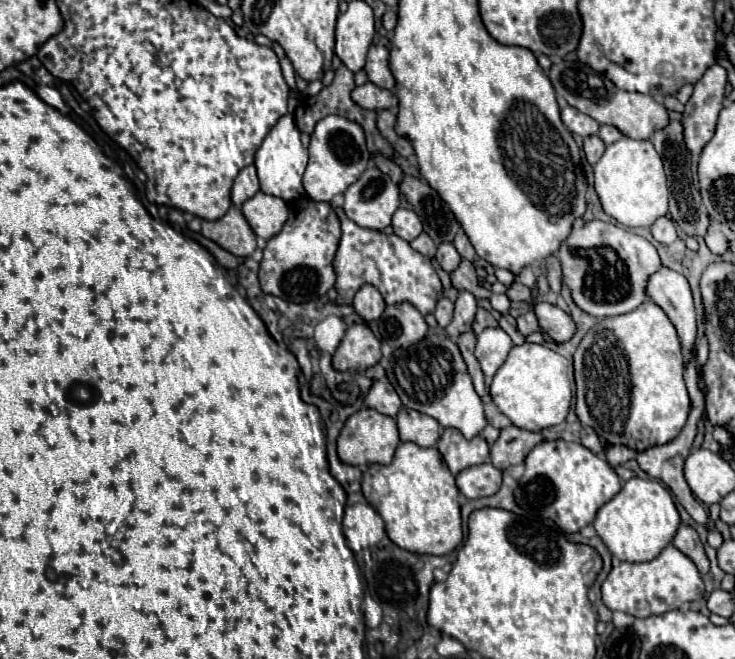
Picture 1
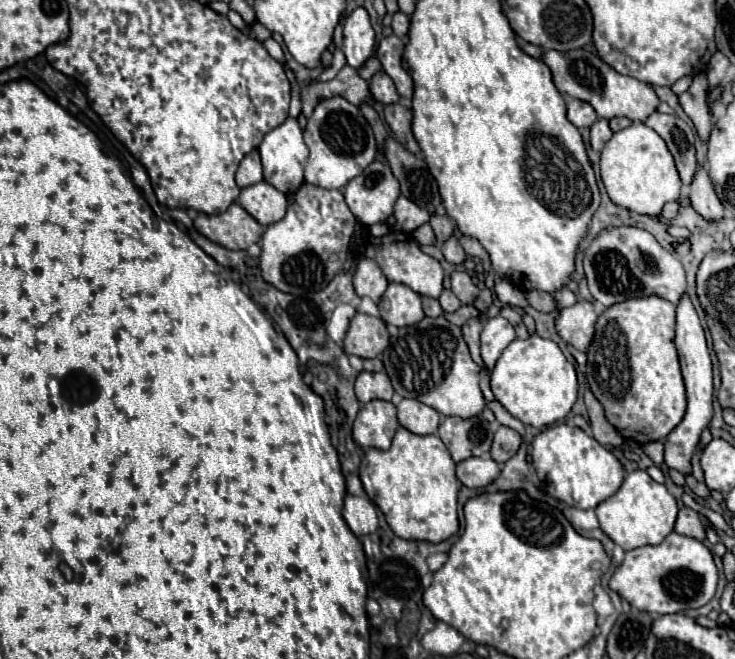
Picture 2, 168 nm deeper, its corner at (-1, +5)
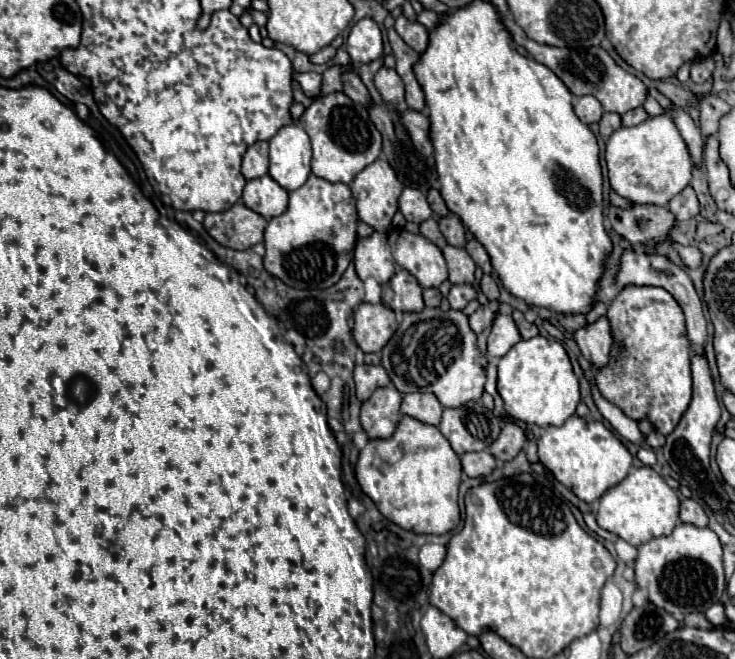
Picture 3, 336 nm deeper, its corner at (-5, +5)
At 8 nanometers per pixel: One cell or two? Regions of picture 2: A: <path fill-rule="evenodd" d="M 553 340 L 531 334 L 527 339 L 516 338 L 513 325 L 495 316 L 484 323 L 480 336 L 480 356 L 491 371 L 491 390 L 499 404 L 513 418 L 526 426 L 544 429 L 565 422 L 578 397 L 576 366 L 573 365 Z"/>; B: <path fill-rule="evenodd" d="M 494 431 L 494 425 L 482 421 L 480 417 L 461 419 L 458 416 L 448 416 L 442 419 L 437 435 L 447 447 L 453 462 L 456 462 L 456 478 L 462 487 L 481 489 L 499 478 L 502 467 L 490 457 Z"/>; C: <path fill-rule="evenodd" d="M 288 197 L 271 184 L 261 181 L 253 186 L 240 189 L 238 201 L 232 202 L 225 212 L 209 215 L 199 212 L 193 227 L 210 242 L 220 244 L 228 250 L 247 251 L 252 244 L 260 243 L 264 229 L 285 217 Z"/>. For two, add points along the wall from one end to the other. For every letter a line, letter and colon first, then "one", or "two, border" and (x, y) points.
A: two, border (516, 339), (500, 354), (492, 367), (492, 371)
B: two, border (489, 455), (472, 456), (456, 464)
C: two, border (238, 201), (250, 214), (264, 228)

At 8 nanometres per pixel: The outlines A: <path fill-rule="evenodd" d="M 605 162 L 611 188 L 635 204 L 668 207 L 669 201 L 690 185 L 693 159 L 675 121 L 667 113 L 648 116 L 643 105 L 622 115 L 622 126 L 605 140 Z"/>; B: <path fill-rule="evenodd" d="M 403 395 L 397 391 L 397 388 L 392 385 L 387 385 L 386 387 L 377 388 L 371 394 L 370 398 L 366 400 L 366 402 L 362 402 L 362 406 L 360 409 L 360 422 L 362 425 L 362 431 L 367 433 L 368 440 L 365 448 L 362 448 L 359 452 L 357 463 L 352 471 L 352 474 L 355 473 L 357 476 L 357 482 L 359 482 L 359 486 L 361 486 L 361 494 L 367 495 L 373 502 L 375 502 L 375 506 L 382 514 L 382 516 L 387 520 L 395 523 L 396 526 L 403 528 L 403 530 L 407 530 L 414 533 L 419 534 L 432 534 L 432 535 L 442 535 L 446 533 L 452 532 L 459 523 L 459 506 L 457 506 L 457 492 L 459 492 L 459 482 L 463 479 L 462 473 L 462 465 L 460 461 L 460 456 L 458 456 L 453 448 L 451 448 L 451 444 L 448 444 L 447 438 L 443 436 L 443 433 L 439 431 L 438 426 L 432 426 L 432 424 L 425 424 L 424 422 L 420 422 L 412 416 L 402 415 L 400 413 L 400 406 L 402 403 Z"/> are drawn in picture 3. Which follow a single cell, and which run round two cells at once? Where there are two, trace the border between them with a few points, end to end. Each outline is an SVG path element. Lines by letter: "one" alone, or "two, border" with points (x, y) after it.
A: two, border (650, 117), (634, 125), (622, 125)
B: two, border (402, 415), (390, 436), (370, 439)

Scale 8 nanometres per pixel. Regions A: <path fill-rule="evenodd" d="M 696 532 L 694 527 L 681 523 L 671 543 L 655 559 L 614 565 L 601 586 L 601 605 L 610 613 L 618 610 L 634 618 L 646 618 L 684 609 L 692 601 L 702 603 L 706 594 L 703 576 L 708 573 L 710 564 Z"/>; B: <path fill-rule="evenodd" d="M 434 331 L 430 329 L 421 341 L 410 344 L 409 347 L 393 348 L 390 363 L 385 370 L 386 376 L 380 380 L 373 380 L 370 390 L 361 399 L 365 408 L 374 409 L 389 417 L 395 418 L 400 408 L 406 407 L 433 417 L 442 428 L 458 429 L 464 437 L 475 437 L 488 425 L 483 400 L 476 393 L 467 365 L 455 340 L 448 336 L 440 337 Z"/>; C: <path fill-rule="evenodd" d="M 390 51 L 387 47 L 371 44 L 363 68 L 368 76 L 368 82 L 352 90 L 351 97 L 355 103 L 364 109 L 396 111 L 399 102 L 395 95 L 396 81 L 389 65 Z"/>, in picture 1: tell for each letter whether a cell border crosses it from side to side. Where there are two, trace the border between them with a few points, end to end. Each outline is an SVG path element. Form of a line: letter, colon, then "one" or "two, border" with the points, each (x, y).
A: two, border (671, 543), (693, 562), (697, 571), (702, 576)
B: two, border (384, 377), (390, 383), (403, 406)
C: two, border (369, 81), (382, 86), (394, 92)

